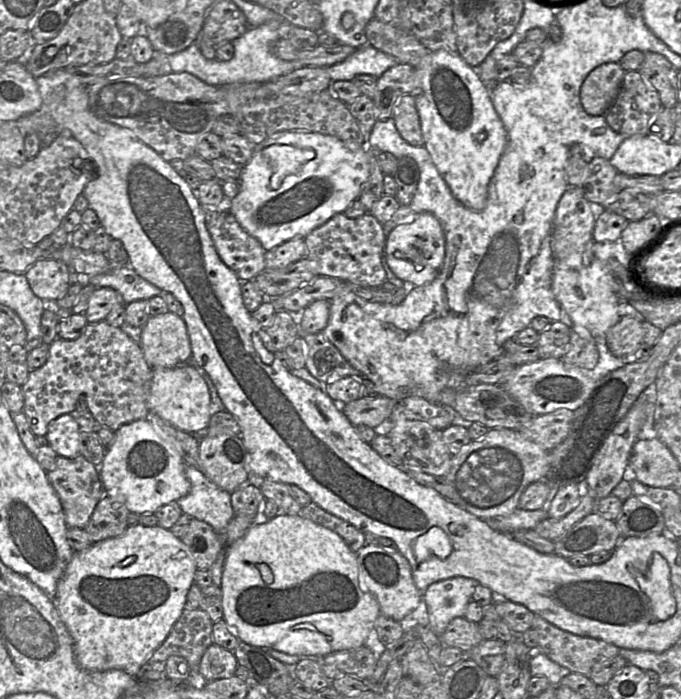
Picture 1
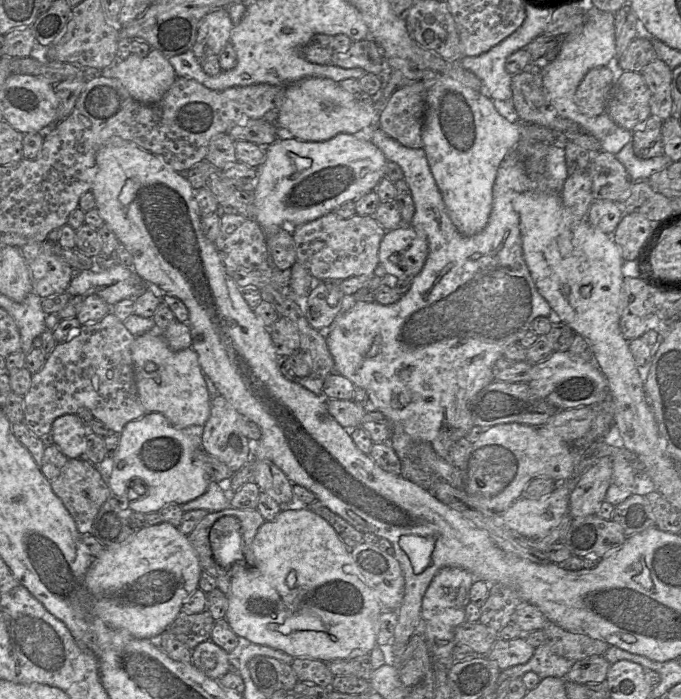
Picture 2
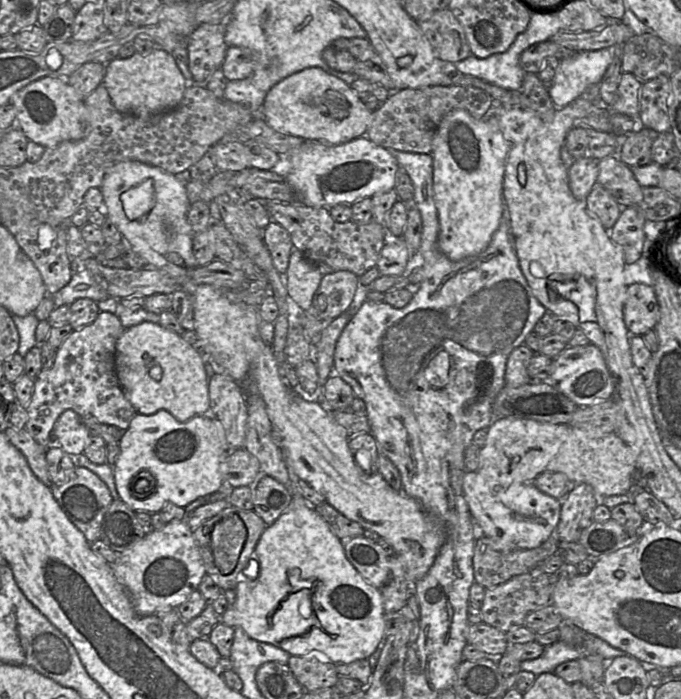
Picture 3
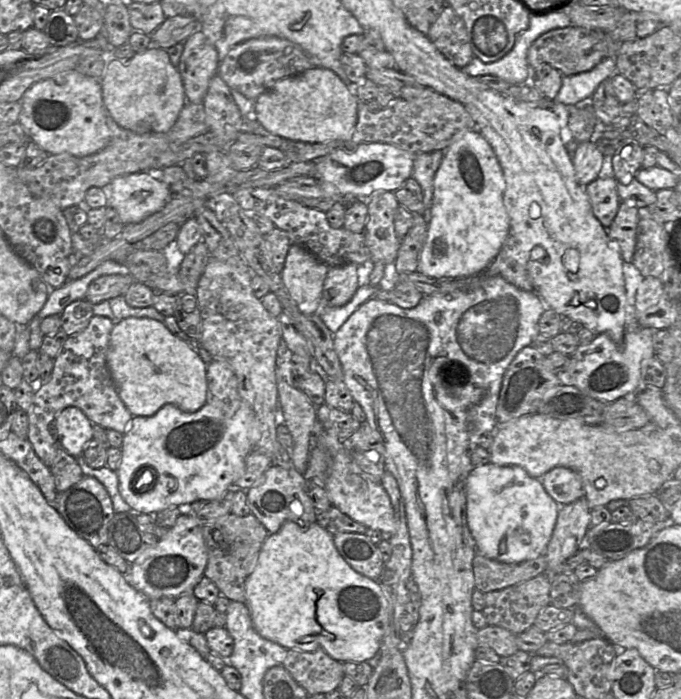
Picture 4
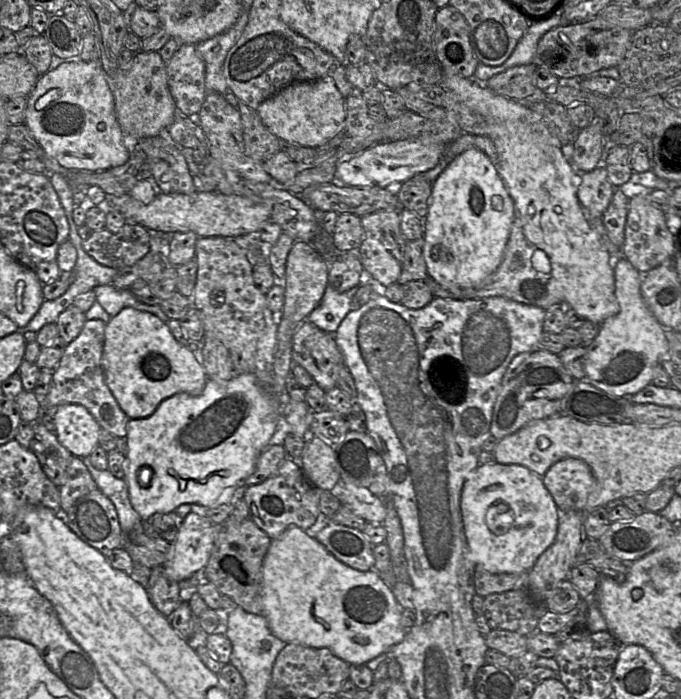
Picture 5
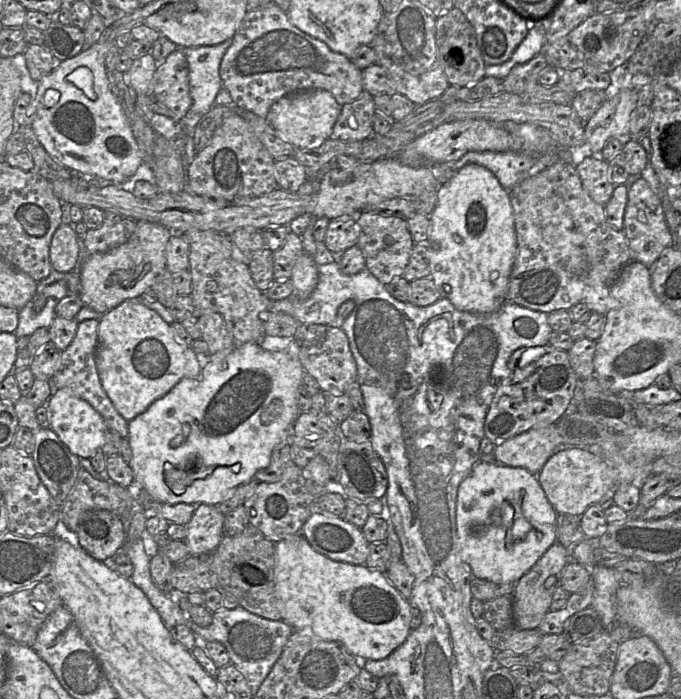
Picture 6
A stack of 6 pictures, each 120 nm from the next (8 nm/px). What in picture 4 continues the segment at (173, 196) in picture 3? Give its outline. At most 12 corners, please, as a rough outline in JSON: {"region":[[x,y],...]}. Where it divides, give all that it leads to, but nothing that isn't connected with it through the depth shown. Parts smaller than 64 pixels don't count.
{"region":[[147,171],[115,178],[109,205],[124,225],[139,223],[171,200]]}

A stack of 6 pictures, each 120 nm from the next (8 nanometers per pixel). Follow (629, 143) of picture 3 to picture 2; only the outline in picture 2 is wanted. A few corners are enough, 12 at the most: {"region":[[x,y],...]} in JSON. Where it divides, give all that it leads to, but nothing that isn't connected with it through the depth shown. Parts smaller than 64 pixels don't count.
{"region":[[650,116],[632,131],[638,158],[664,154],[659,117]]}

